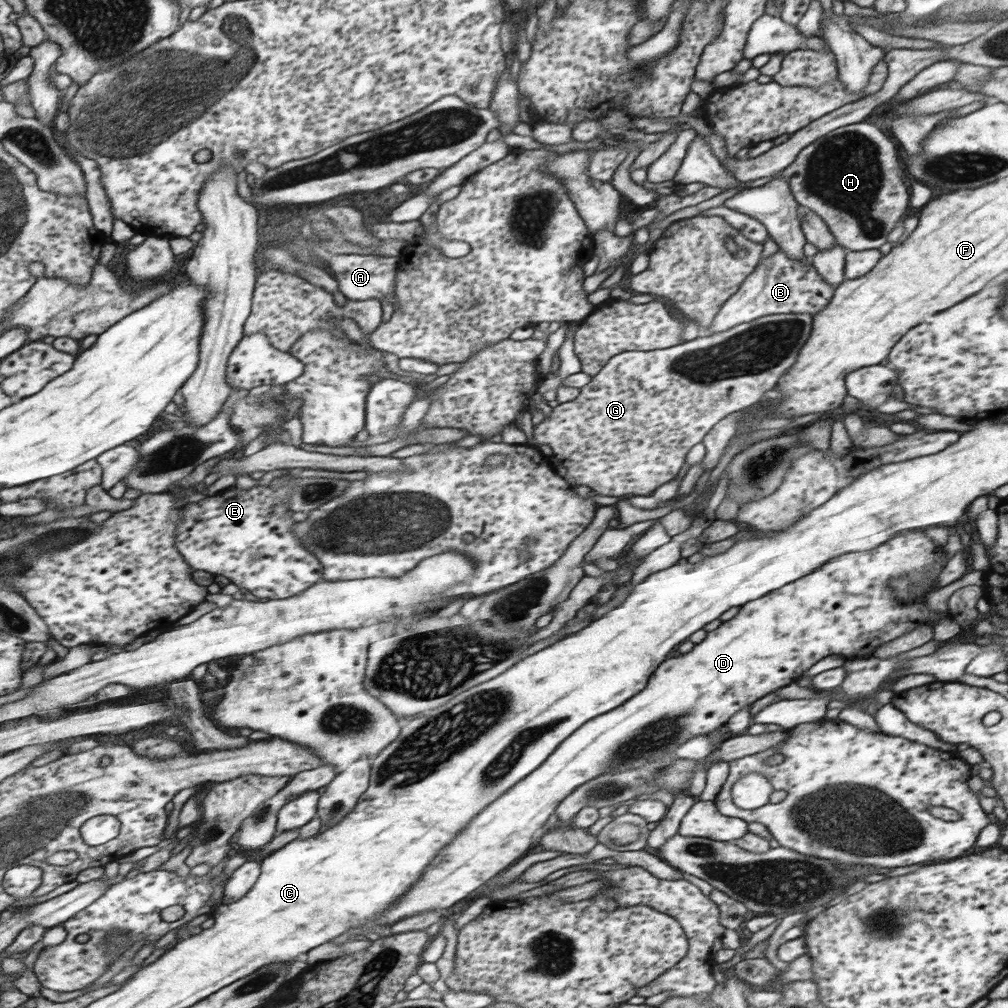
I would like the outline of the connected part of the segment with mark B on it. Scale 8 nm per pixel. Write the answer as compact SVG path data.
M777 250L774 254L761 260L761 264L749 274L748 278L740 285L740 288L720 306L713 319L713 324L707 329L699 331L699 336L713 336L719 332L725 332L733 326L746 323L756 318L770 314L813 314L819 313L825 305L829 304L835 286L829 285L812 266L809 257L793 260L783 250Z

